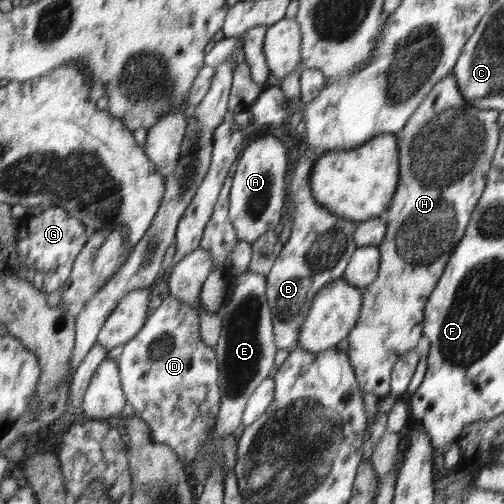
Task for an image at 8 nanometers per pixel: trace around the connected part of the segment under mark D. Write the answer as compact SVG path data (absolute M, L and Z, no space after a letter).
M165 293L161 305L154 309L133 339L123 345L117 364L120 370L121 385L130 406L138 417L146 421L154 442L167 444L188 465L192 462L205 436L212 432L217 422L221 392L218 387L218 361L214 349L201 341L199 333L200 306L190 306L176 296Z

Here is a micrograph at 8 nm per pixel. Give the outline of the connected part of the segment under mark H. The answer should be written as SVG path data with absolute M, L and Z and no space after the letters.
M446 75L442 80L434 85L434 88L430 90L429 94L425 96L425 100L422 100L418 110L414 112L413 116L410 116L410 120L406 123L405 128L402 131L396 133L398 137L398 153L400 160L400 184L398 184L397 191L394 193L393 199L390 201L389 207L385 210L384 214L387 219L386 236L382 240L382 244L377 248L380 250L380 262L377 271L377 277L374 282L371 282L363 290L362 308L358 315L358 320L354 325L354 328L350 331L348 337L348 351L347 355L350 364L353 366L356 374L356 381L358 387L362 389L362 392L372 392L372 394L383 397L388 395L391 390L391 370L394 363L404 355L406 351L412 350L416 347L418 339L423 335L424 326L424 309L428 297L437 285L446 263L449 261L450 255L454 252L454 248L458 245L458 242L465 234L466 227L468 226L471 214L476 208L476 203L483 193L486 186L486 180L488 172L490 172L490 166L492 166L492 159L499 142L499 128L498 128L499 112L494 110L484 110L475 108L475 104L468 104L463 100L462 93L458 88L456 79L453 75Z

